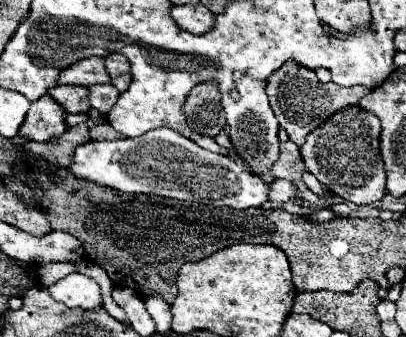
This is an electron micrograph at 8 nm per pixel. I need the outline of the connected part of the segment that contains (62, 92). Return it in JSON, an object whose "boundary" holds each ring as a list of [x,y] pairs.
{"boundary":[[[54,86],[48,92],[68,114],[82,114],[90,110],[88,90],[84,86]]]}

